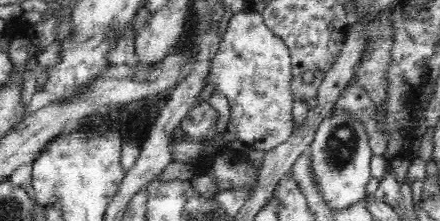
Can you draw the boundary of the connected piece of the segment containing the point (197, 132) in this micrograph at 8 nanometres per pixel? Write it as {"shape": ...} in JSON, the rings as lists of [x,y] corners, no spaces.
{"shape":[[[197,104],[181,126],[189,140],[211,140],[217,134],[217,118],[219,114],[209,104]]]}

